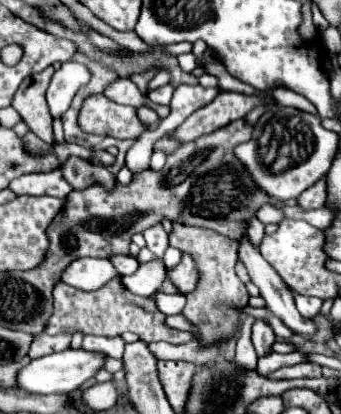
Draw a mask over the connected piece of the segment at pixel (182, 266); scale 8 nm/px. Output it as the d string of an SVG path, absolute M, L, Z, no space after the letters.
M184 253L182 261L176 267L166 269L166 279L172 281L172 285L178 289L178 293L186 295L186 293L194 291L194 283L198 281L198 273L194 267L196 267L194 259L188 253Z

